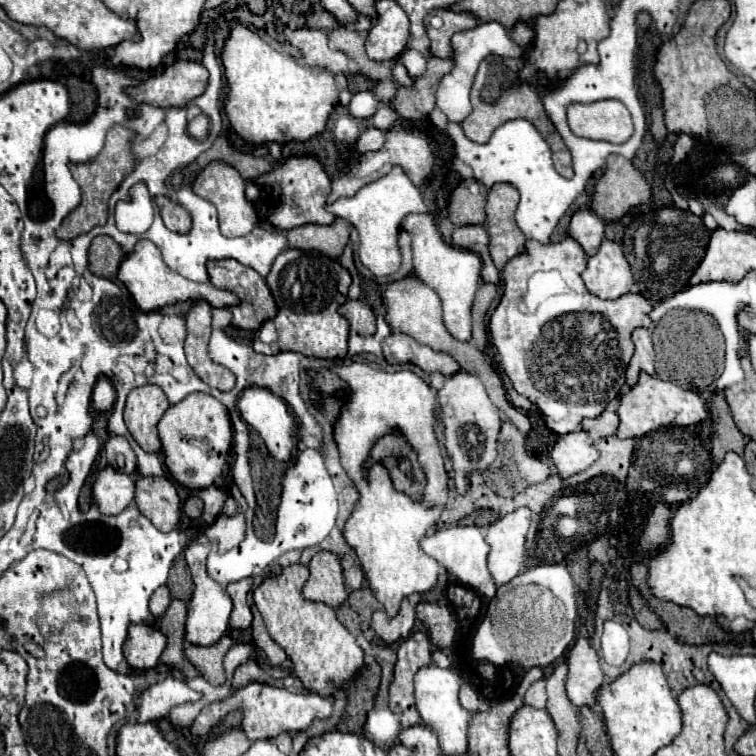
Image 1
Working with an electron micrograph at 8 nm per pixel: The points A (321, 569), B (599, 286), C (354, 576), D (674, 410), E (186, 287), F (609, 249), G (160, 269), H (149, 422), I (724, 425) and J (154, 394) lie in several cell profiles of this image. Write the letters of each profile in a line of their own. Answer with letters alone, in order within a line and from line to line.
A
B F
C
D
E G
H J
I

